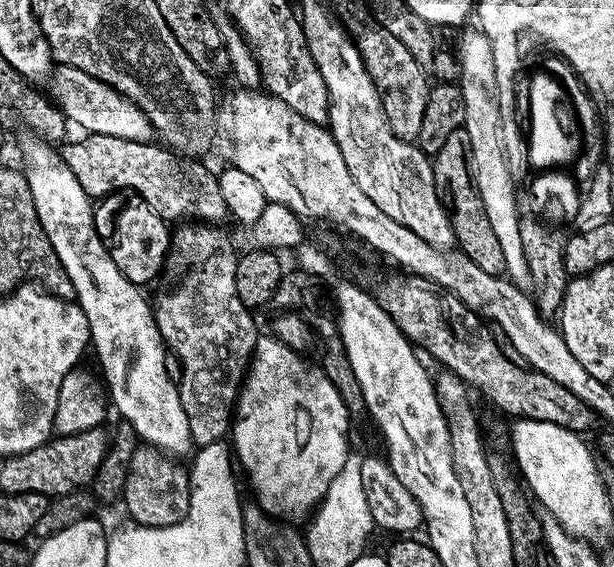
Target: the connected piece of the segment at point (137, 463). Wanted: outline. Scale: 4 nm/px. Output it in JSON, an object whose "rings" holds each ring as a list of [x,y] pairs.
{"rings":[[[138,443],[131,454],[123,493],[123,505],[129,511],[128,519],[132,523],[162,528],[185,517],[189,509],[189,473],[177,464],[180,463],[174,457],[162,452],[154,444]]]}

